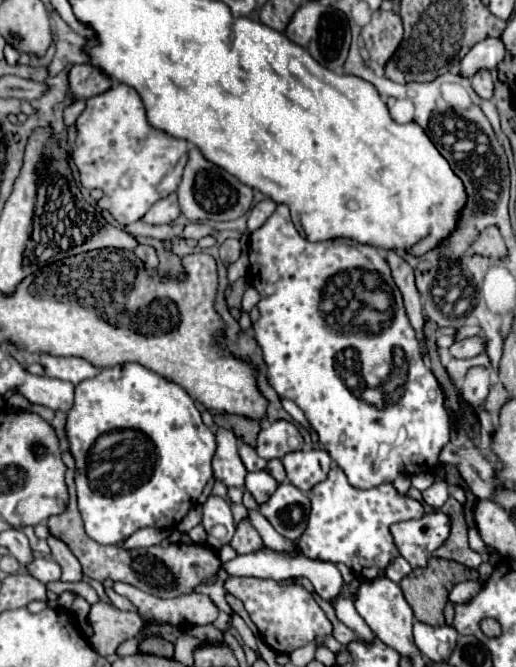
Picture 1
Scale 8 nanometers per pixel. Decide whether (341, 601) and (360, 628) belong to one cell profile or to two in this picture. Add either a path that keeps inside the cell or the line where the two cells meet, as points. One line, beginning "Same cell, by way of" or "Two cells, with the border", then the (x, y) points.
Same cell, by way of (349, 616)

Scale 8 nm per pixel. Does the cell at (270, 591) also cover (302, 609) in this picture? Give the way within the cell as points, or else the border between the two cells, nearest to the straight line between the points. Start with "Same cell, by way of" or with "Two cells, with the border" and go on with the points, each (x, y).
Same cell, by way of (284, 609)

